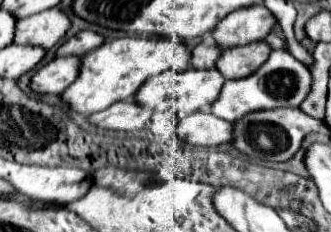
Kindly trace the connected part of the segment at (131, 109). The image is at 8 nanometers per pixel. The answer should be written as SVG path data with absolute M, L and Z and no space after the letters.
M128 99L128 101L118 101L108 109L90 115L90 123L114 131L140 131L146 125L148 117L150 113L142 105Z

